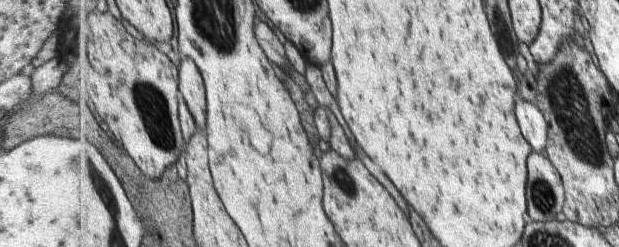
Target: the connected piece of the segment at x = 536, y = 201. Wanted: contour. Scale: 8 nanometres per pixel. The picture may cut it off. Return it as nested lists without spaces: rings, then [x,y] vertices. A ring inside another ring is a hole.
[[[533,150],[528,162],[528,214],[536,222],[549,222],[562,217],[566,194],[562,177],[553,162]]]

